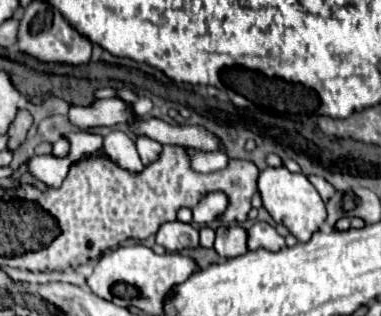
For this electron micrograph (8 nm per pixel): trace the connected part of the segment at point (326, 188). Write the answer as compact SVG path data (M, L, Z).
M311 174L309 176L309 182L317 188L317 192L321 194L321 198L327 202L331 196L333 196L333 192L335 192L335 188L323 178L323 176L315 176L315 174Z

